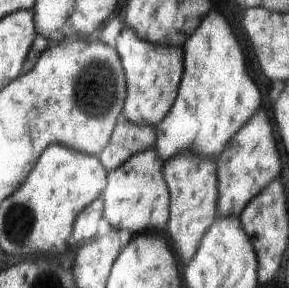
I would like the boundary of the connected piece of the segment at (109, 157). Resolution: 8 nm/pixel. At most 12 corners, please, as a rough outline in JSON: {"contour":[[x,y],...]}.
{"contour":[[119,114],[99,153],[106,175],[153,149],[156,128]]}

